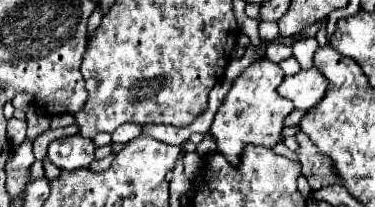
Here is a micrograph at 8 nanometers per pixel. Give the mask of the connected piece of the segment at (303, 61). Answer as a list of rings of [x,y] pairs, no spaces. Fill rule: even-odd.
[[[314,37],[296,41],[296,43],[292,45],[294,57],[298,59],[298,63],[300,63],[302,69],[310,69],[310,67],[312,67],[312,55],[314,55],[316,49],[318,49],[318,41],[316,41]]]

